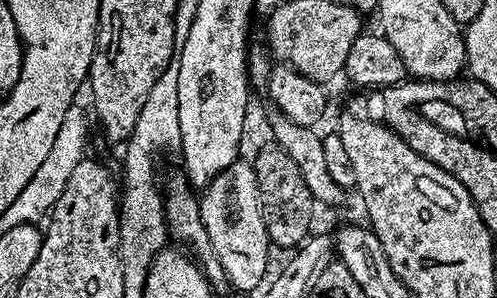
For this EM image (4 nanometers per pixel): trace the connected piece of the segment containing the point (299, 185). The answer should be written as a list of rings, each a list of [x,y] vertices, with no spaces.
[[[267,144],[257,151],[254,160],[262,219],[266,223],[269,242],[275,248],[277,245],[280,249],[292,251],[309,236],[308,228],[314,222],[314,198],[310,187],[306,187],[306,179],[302,179],[302,171],[298,171],[298,163],[286,155],[281,145]]]

